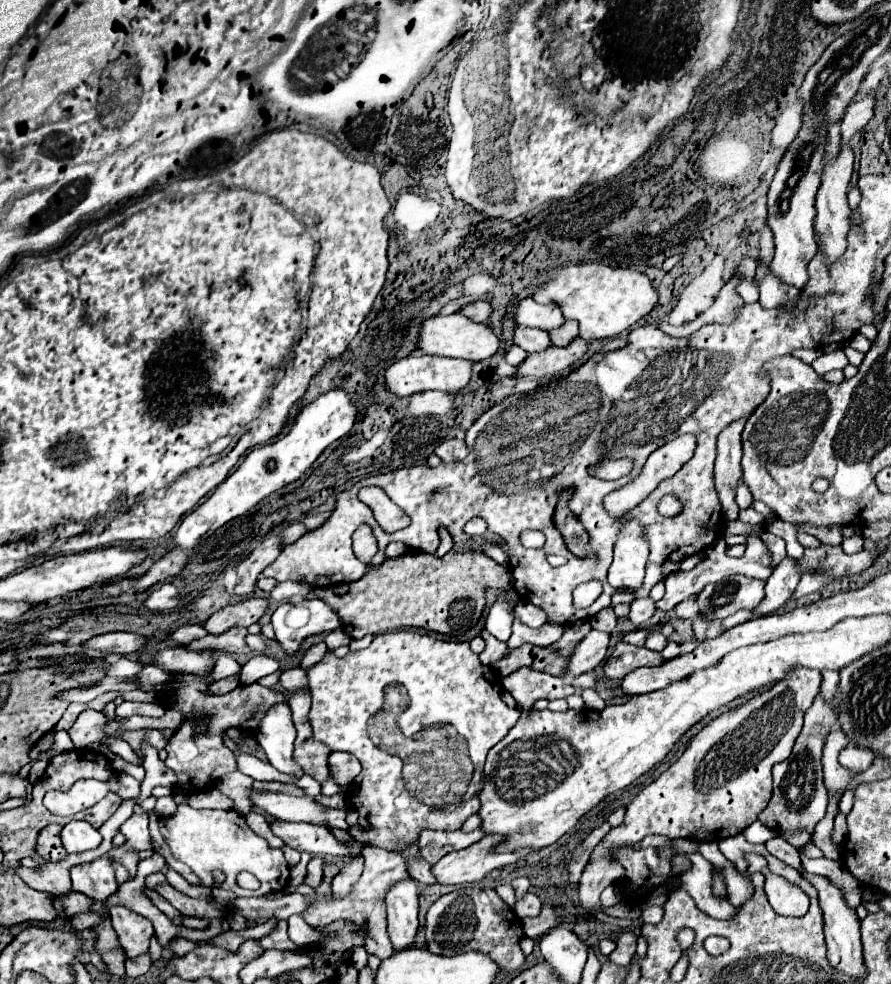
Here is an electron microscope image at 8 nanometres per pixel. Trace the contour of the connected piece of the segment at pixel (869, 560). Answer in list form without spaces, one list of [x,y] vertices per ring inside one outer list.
[[[822,542],[816,548],[806,548],[804,558],[800,558],[804,570],[810,566],[820,566],[826,570],[826,574],[830,578],[842,578],[842,576],[850,576],[856,574],[864,568],[868,568],[874,561],[873,554],[862,550],[855,555],[847,555],[842,552],[840,546],[832,546]]]

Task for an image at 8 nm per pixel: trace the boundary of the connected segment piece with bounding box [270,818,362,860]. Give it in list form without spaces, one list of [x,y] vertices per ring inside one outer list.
[[[280,818],[270,820],[270,828],[276,836],[280,836],[290,848],[308,854],[324,854],[334,858],[354,858],[360,856],[362,850],[350,850],[340,844],[333,833],[324,826],[306,822],[284,822]]]

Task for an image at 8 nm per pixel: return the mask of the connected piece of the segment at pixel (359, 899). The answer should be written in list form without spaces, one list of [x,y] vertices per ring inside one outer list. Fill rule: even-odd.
[[[371,846],[364,847],[363,856],[364,869],[352,894],[346,898],[338,898],[338,900],[330,900],[328,896],[324,898],[312,896],[312,904],[308,906],[306,912],[302,912],[302,918],[310,926],[328,926],[336,920],[354,922],[356,930],[366,938],[366,950],[370,954],[376,954],[378,958],[386,958],[386,956],[392,956],[394,948],[386,934],[386,918],[384,918],[384,906],[382,906],[380,896],[384,894],[384,888],[389,888],[394,882],[407,878],[410,868],[403,856]]]

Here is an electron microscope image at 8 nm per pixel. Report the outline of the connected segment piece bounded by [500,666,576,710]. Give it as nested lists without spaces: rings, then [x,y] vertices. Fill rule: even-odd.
[[[528,666],[514,670],[510,676],[502,676],[500,684],[514,696],[520,710],[530,710],[532,702],[538,698],[566,698],[576,690],[572,684],[566,684],[564,678],[544,674]]]

